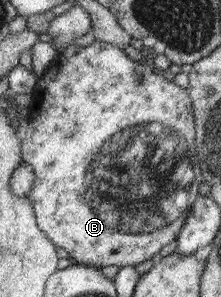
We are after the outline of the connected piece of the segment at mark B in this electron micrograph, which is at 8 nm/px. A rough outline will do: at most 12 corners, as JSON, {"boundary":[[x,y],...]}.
{"boundary":[[94,40],[34,87],[41,231],[135,266],[201,183],[187,90]]}

